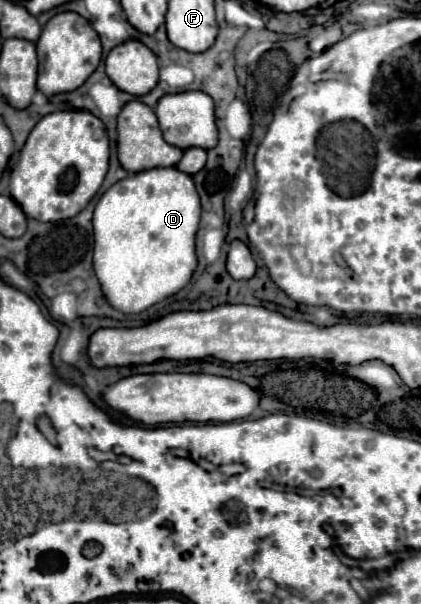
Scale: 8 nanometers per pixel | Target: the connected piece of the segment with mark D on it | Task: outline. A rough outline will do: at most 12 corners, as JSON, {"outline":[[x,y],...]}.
{"outline":[[156,167],[94,209],[94,271],[140,313],[196,269],[200,197]]}

